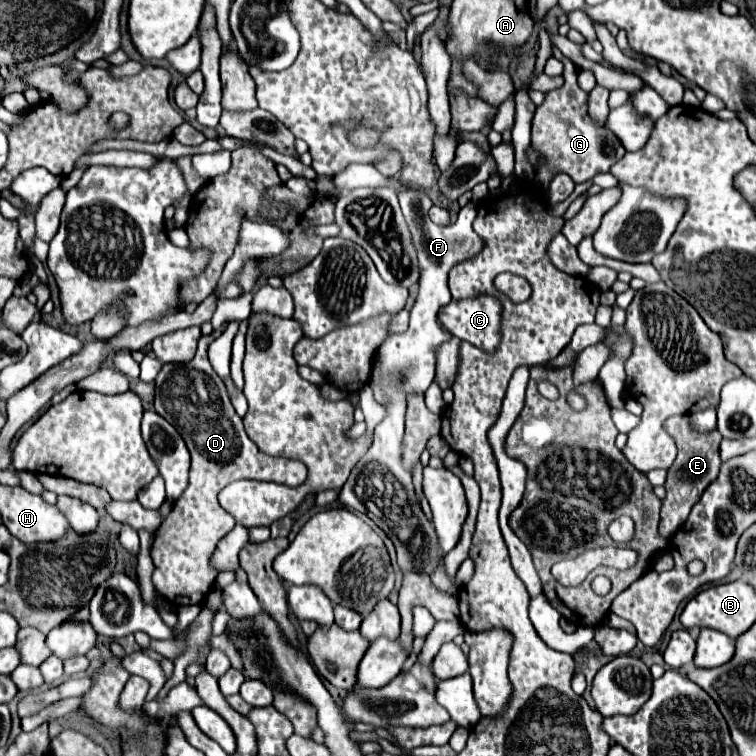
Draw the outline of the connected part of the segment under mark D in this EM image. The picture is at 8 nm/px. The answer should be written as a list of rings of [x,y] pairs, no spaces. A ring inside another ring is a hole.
[[[226,325],[212,331],[208,337],[202,337],[192,361],[184,365],[164,363],[156,377],[156,413],[168,423],[178,423],[178,431],[192,455],[190,485],[180,499],[174,501],[170,515],[154,533],[152,543],[152,583],[172,605],[200,605],[216,581],[216,571],[210,567],[210,555],[216,549],[216,543],[236,525],[232,515],[220,507],[218,491],[238,479],[274,481],[290,487],[297,487],[306,479],[306,465],[302,461],[264,455],[246,435],[222,379],[208,361],[208,345],[224,329]]]

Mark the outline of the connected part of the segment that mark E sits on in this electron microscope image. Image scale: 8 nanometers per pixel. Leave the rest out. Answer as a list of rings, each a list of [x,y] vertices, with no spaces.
[[[686,415],[670,417],[664,423],[664,429],[676,441],[676,447],[678,447],[676,461],[672,463],[672,467],[668,469],[668,475],[666,475],[666,483],[664,483],[666,497],[662,499],[662,509],[660,509],[660,535],[668,539],[688,519],[690,509],[700,499],[704,489],[718,477],[718,469],[720,469],[718,445],[722,441],[722,435],[718,431],[696,433],[690,427]]]

